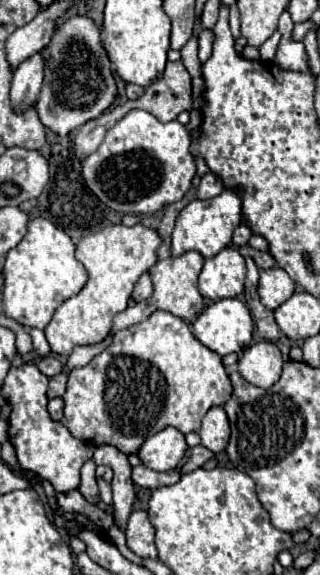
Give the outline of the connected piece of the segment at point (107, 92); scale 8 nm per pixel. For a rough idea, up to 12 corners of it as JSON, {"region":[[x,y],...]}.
{"region":[[71,16],[45,48],[35,104],[67,136],[117,98],[101,30]]}

